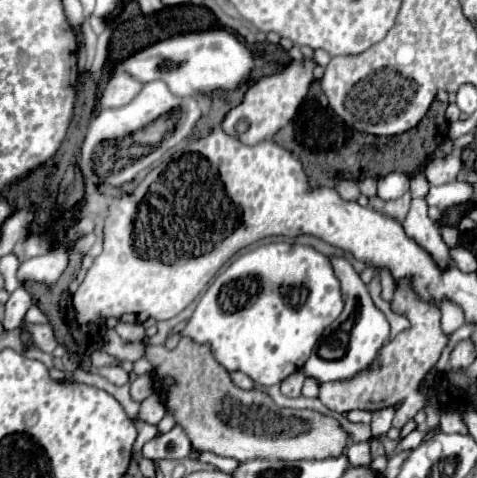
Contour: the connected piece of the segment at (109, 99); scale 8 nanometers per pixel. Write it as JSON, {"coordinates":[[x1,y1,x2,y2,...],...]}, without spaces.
{"coordinates":[[117,69,113,73,113,77,109,79,101,99,99,99,99,107,109,109,109,107,123,107,127,105,139,91,143,89,143,83,137,81,135,77,129,77,129,73,125,73,123,69]]}

